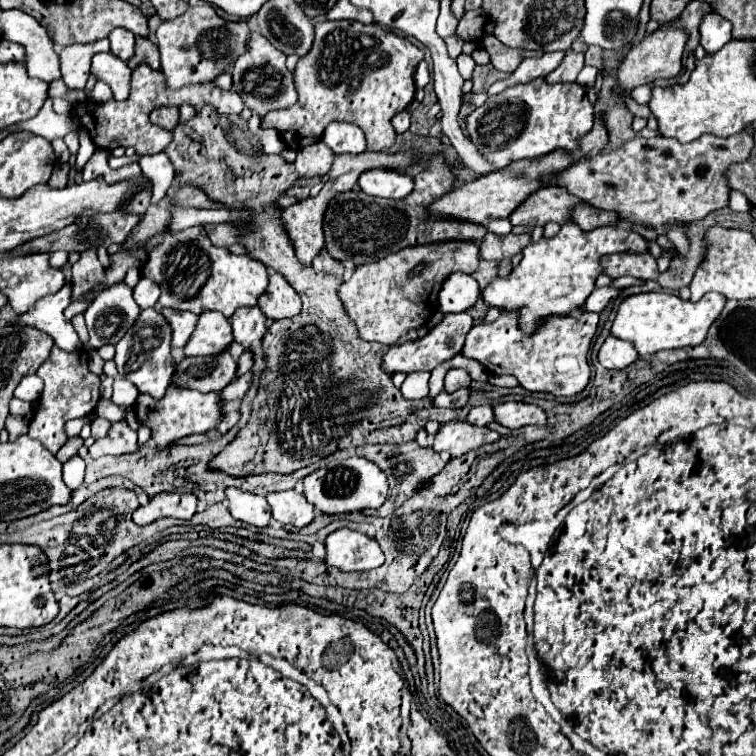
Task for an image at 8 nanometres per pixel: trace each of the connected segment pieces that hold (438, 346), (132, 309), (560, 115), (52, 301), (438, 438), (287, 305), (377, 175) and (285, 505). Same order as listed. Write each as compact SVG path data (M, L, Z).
M468 311L466 313L446 313L444 319L438 325L434 325L422 339L406 341L402 345L392 345L392 349L384 355L384 369L388 373L396 373L396 371L412 373L412 371L418 371L418 369L432 371L436 365L454 357L462 349L464 337L466 337L466 333L470 331L472 325L474 325L474 319Z
M120 281L104 287L100 295L84 311L90 331L90 347L98 349L104 343L116 345L122 335L134 325L140 315L140 307L132 297L132 289Z
M542 77L528 83L518 83L498 95L490 95L482 107L476 107L466 117L466 131L470 141L478 147L482 157L504 169L518 159L534 159L554 149L566 149L580 159L576 141L592 129L592 103L578 83L548 85Z
M66 283L58 293L42 297L34 305L34 309L30 309L28 313L24 313L20 317L12 317L12 321L18 319L22 325L34 325L34 327L46 331L54 339L54 343L64 351L80 349L82 343L80 343L72 323L64 319L64 309L72 301L70 293L72 293L72 283Z
M448 421L436 431L432 449L438 453L446 451L452 457L460 457L484 443L498 441L498 437L500 435L488 427L476 427L466 421Z
M272 273L266 293L258 299L258 307L268 319L284 319L298 315L302 303L294 287L280 273Z
M368 169L358 179L358 187L368 195L404 199L412 191L412 179L404 173L394 173L394 169Z
M296 489L268 493L266 499L270 503L272 517L284 525L304 527L314 519L314 505L310 505Z

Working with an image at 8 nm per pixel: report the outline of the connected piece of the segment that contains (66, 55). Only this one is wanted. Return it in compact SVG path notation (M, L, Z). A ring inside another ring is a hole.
M100 39L94 43L80 43L64 47L60 53L62 61L62 79L72 89L84 89L90 75L90 59L92 53L110 51L108 39Z

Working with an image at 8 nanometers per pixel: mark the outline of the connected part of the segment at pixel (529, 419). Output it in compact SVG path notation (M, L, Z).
M504 401L494 405L494 419L508 429L516 429L524 425L544 425L546 413L534 403Z

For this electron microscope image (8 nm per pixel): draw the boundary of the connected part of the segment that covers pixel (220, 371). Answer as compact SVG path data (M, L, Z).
M226 349L226 353L218 353L218 357L184 357L178 363L176 373L178 373L178 383L182 387L196 389L196 391L202 391L202 393L220 391L236 377L236 361L232 359L230 349Z

